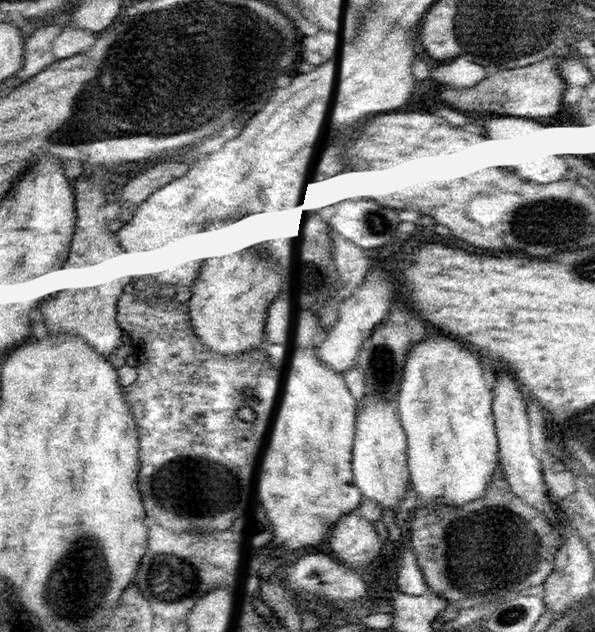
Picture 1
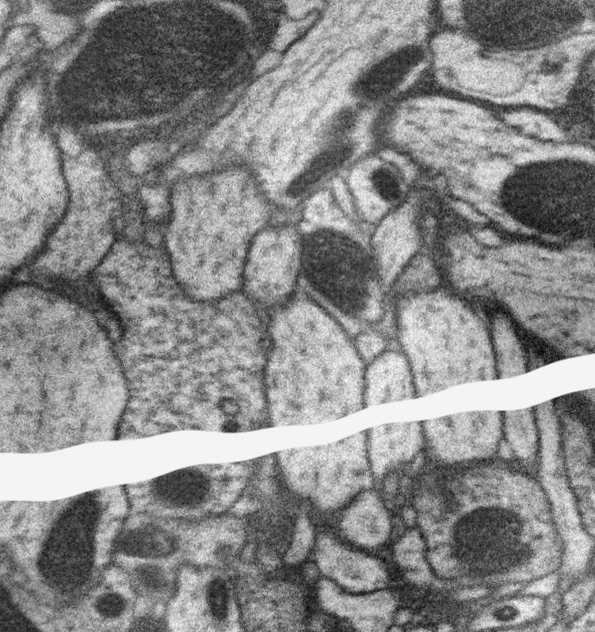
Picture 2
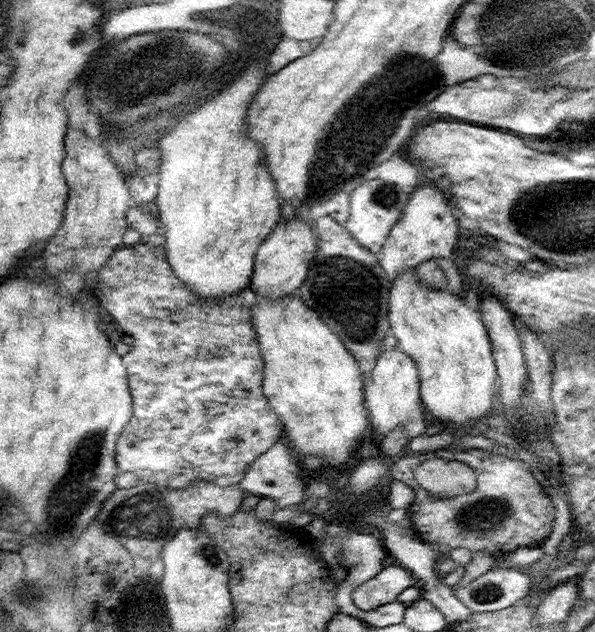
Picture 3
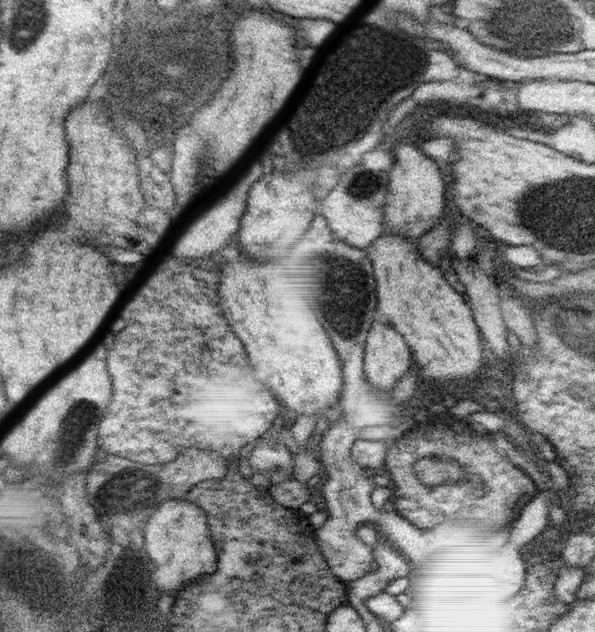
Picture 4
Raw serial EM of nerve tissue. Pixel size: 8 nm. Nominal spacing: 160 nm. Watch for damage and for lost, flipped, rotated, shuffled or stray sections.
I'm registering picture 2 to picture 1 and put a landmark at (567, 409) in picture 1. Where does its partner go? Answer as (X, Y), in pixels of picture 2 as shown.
(574, 418)

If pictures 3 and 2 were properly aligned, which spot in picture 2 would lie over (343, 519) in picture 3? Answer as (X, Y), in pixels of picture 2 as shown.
(346, 533)

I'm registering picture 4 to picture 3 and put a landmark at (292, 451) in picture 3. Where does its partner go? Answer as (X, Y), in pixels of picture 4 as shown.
(282, 442)

